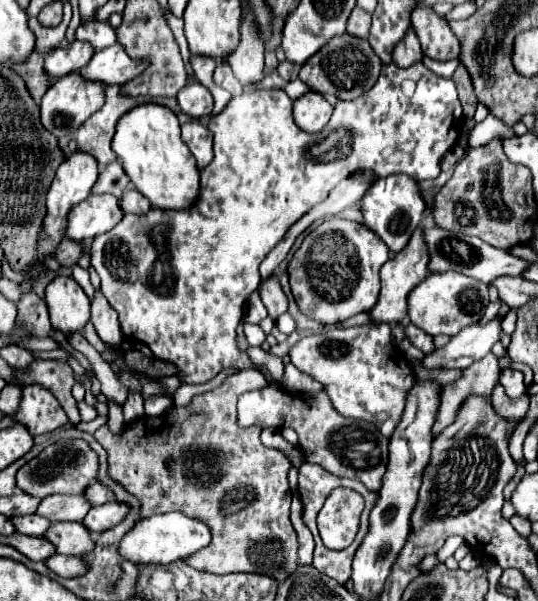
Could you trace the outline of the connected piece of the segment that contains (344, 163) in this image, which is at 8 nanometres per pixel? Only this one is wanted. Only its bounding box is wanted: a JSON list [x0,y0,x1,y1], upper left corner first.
[91,63,463,383]

